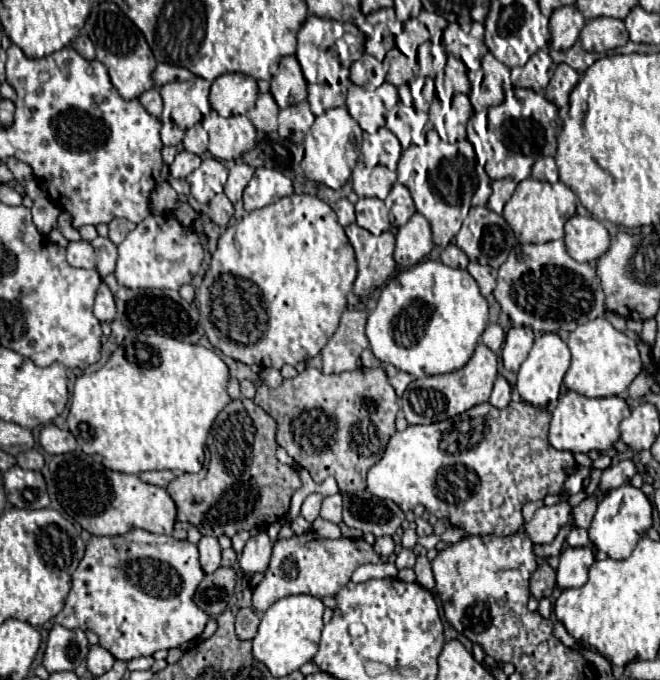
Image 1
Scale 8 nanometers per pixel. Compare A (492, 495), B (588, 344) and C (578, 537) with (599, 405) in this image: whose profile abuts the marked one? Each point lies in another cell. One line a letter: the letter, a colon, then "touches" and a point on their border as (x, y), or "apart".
A: touches (550, 442)
B: touches (593, 397)
C: apart

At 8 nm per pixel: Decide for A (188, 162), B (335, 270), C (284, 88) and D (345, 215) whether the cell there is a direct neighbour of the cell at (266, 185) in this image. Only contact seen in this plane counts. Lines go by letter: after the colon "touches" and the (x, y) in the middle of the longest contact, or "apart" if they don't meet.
A: apart
B: touches (269, 203)
C: apart
D: apart

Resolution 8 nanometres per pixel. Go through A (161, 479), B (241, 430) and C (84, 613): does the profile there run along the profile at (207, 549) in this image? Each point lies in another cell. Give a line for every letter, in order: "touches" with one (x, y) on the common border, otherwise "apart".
A: apart
B: touches (209, 535)
C: touches (199, 560)

